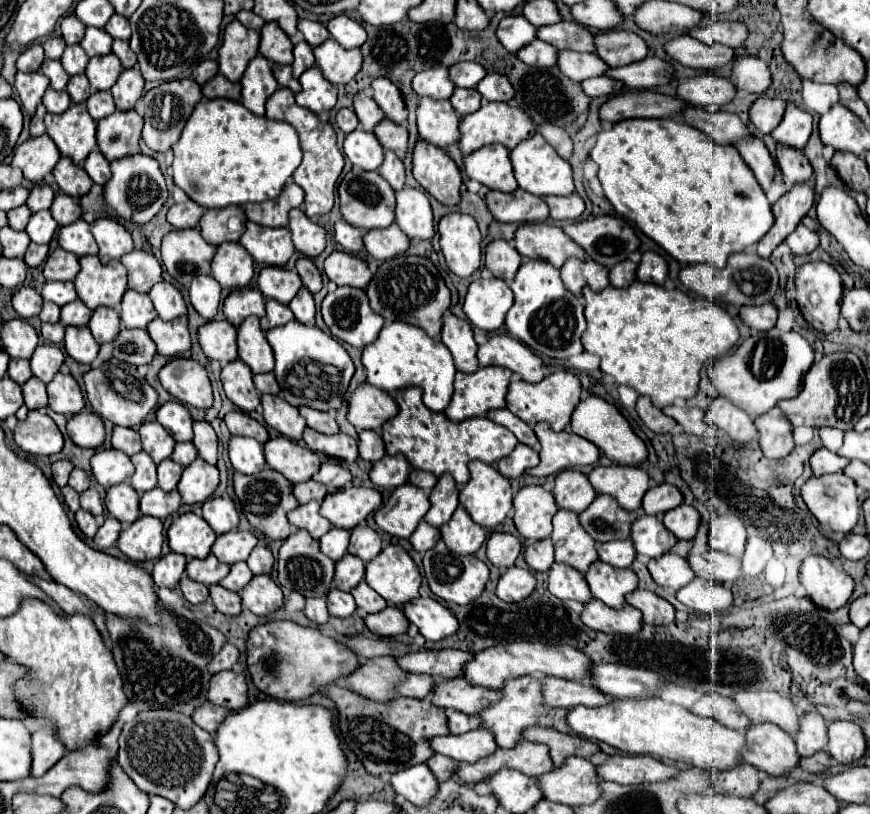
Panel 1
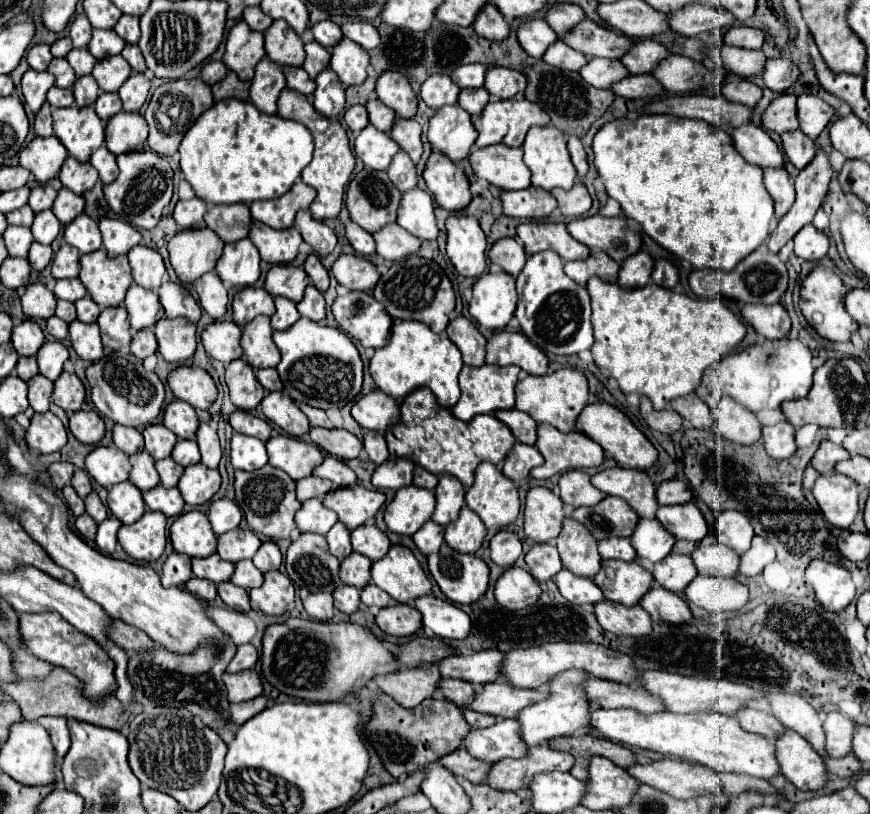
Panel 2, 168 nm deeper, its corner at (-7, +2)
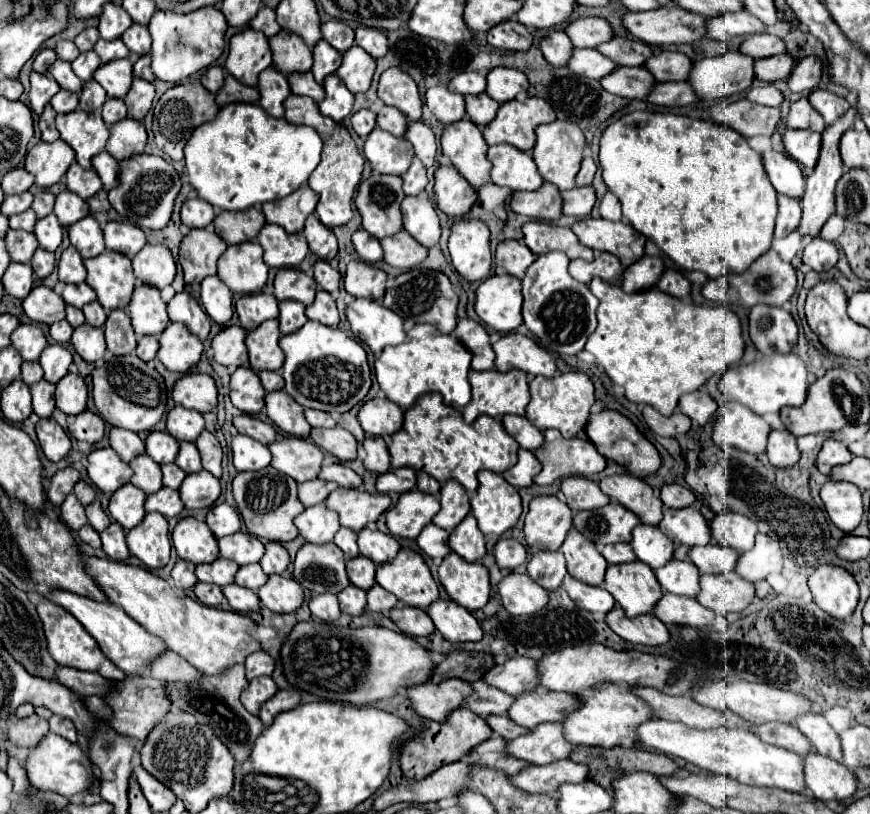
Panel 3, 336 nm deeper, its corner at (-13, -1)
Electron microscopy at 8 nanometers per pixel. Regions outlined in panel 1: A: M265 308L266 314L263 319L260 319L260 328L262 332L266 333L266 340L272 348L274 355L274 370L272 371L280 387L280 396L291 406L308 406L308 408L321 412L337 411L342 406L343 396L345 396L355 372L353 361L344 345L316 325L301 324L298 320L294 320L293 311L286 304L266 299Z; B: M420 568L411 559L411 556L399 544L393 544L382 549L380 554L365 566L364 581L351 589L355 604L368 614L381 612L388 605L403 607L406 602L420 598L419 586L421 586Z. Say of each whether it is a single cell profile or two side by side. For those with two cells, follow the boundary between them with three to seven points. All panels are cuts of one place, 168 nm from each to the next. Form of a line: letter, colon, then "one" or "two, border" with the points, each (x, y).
A: two, border (293, 319), (290, 319), (283, 325), (269, 329), (266, 333)
B: two, border (363, 581), (374, 589), (388, 604)

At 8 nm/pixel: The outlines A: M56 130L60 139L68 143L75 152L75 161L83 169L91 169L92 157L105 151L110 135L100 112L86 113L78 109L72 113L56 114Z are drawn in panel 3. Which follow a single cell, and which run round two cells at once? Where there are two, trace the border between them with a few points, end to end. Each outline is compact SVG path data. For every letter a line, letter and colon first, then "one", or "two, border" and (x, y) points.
A: one

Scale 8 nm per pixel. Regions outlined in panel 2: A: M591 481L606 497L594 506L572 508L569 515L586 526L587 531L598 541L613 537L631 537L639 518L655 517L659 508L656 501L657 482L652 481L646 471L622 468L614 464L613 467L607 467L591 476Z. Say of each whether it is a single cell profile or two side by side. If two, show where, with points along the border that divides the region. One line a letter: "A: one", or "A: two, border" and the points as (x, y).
A: two, border (606, 495), (621, 497), (639, 517)

